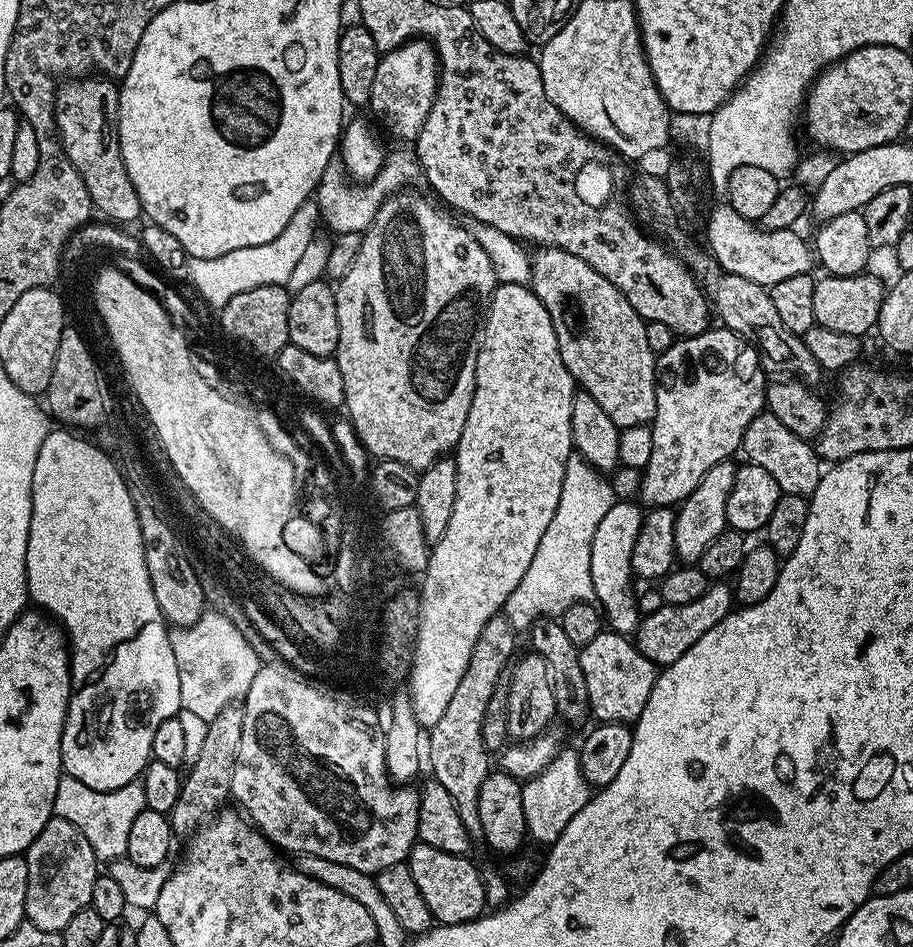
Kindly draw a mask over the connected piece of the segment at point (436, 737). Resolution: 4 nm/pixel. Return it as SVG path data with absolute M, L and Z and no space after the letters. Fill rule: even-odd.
M503 614L490 618L490 622L482 626L482 634L478 634L478 642L474 642L474 654L470 654L470 666L466 666L466 674L462 674L458 690L454 690L442 718L438 718L438 722L426 736L427 767L428 764L432 767L432 772L436 775L433 776L435 783L446 786L446 794L450 794L458 810L462 826L466 826L469 837L477 842L484 838L478 814L478 794L490 771L490 753L482 738L482 717L486 714L486 706L490 706L490 694L517 655L516 638L518 632Z

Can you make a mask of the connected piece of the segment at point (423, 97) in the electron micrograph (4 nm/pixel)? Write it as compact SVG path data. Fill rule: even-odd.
M414 39L381 55L378 70L374 74L374 87L370 89L370 108L376 111L378 119L384 123L384 128L392 136L400 140L415 141L422 130L422 122L426 122L426 114L430 114L430 106L434 106L436 88L440 84L440 57L435 48L427 40Z

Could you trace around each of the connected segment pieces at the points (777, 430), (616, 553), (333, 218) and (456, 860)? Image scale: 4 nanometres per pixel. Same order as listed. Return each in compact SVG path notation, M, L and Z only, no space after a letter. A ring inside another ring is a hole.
M760 412L750 422L750 426L746 426L742 452L743 455L748 455L745 456L747 463L762 466L762 470L774 477L774 482L778 482L780 491L785 496L808 498L818 486L822 475L822 461L816 455L815 447L809 441L798 438L798 434L790 434L789 428L782 426L782 422L778 422L772 412Z
M615 501L594 533L590 554L590 577L595 601L602 611L607 627L613 632L627 636L635 633L642 618L638 594L631 584L632 580L634 581L634 543L641 529L644 510L637 501L634 502Z
M411 151L396 152L385 159L382 170L372 180L360 182L353 186L351 183L344 184L346 173L339 159L334 158L326 166L322 174L320 184L316 187L314 199L320 207L320 219L323 227L329 228L332 234L342 232L359 232L369 228L374 222L374 214L382 206L387 196L399 192L405 187L407 180L420 180L422 176L420 165L417 164L415 155ZM356 187L356 188L351 188Z
M417 842L413 846L406 863L410 874L414 874L414 882L418 882L418 890L422 890L422 898L426 898L426 906L430 906L433 921L461 924L475 920L485 911L480 868L472 865L468 859L467 855L450 854L429 844Z

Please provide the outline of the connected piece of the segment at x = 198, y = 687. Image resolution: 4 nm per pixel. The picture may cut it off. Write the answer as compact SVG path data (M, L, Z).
M216 610L205 611L198 622L189 628L176 628L171 633L174 662L178 662L178 682L180 683L181 701L188 700L220 700L220 708L243 701L250 690L250 682L254 682L254 674L258 674L261 663L258 655L251 649L250 643L242 638L242 633L230 620Z

